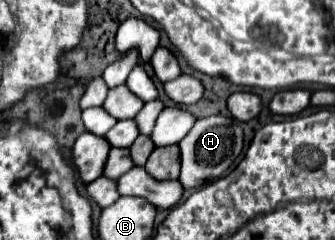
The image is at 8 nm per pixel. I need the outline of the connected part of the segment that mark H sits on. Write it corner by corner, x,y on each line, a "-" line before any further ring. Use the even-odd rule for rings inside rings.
212,115
198,119
196,125
190,129
190,133
178,145
182,153
180,183
186,189
196,189
206,185
208,181
222,177
238,161
244,145
244,131
236,119
224,115

